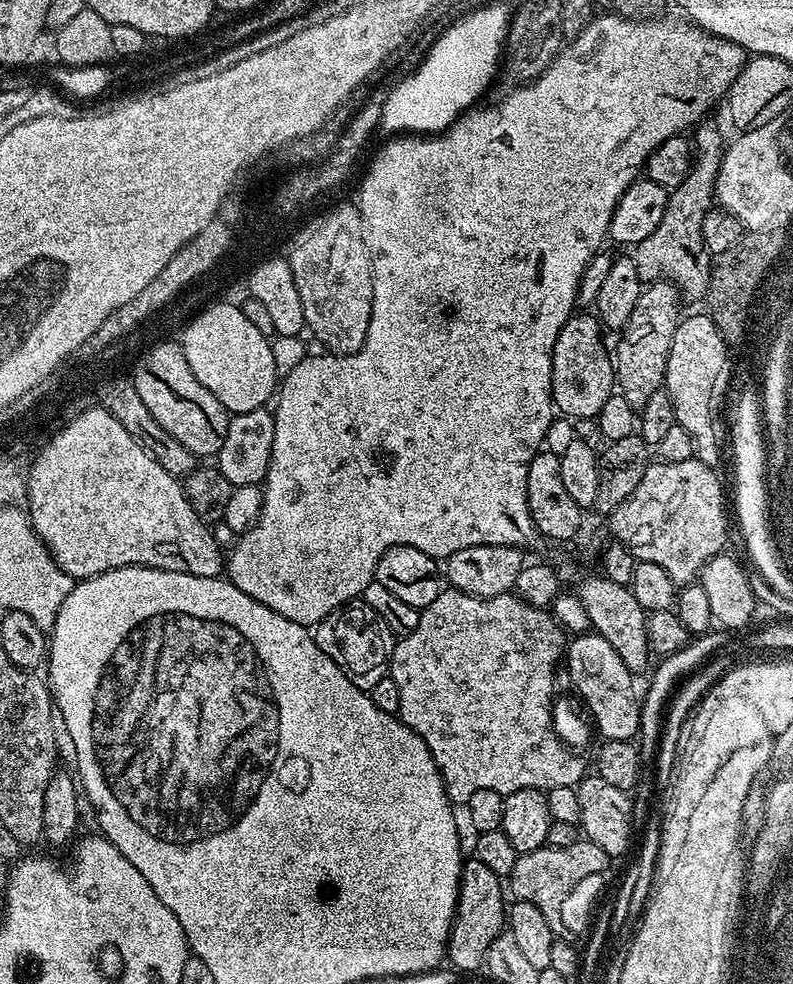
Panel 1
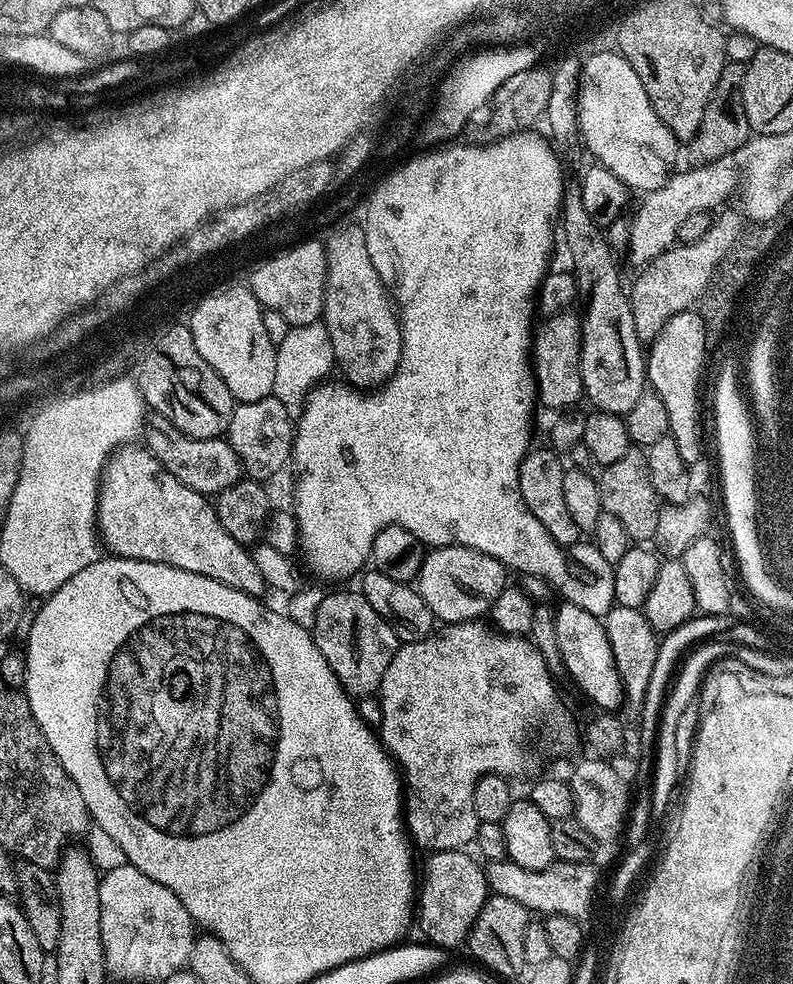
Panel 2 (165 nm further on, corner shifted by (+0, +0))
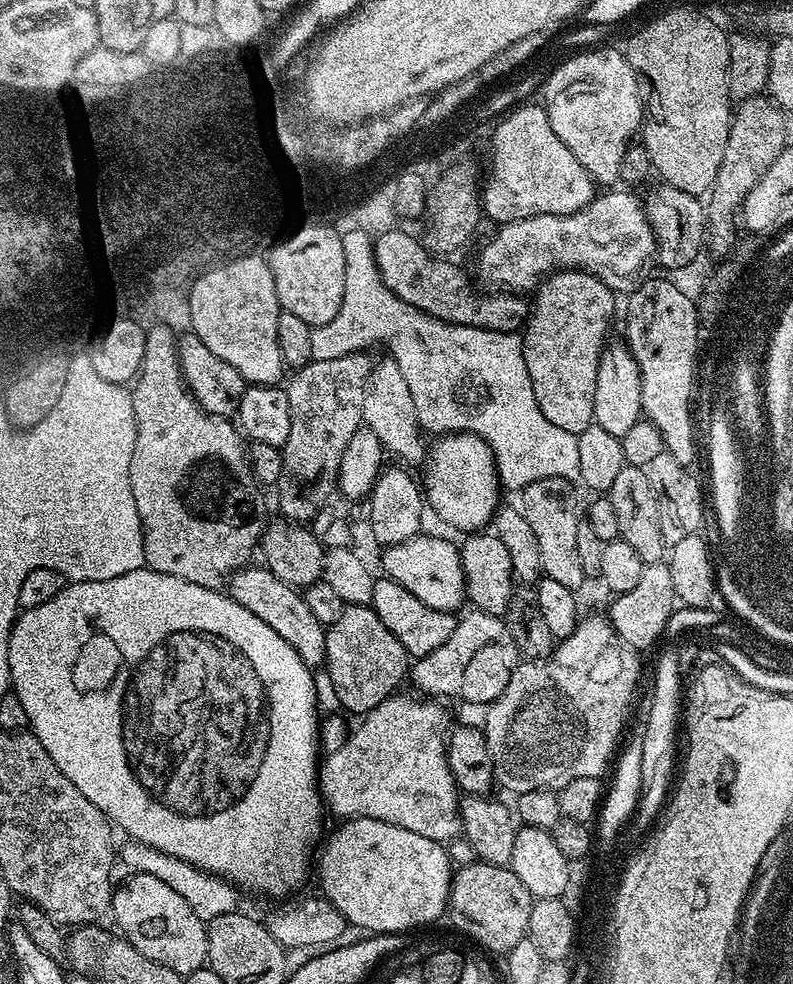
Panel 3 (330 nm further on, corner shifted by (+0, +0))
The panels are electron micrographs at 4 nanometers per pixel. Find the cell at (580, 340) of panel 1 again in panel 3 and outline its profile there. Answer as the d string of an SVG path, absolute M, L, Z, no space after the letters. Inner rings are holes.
M561 270L544 277L535 296L522 328L530 386L534 386L538 410L549 422L579 434L593 424L595 380L617 297L595 274L579 270Z

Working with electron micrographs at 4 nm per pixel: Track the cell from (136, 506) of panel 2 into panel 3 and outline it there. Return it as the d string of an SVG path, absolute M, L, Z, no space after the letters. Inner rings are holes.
M245 566L232 573L226 584L232 599L246 606L250 614L258 614L258 618L262 618L262 622L266 622L270 630L275 630L281 638L286 638L286 642L294 648L306 667L319 669L324 664L326 654L325 625L320 624L318 618L314 618L314 614L310 614L310 606L306 606L303 595L297 589L274 578L267 566L252 567Z

